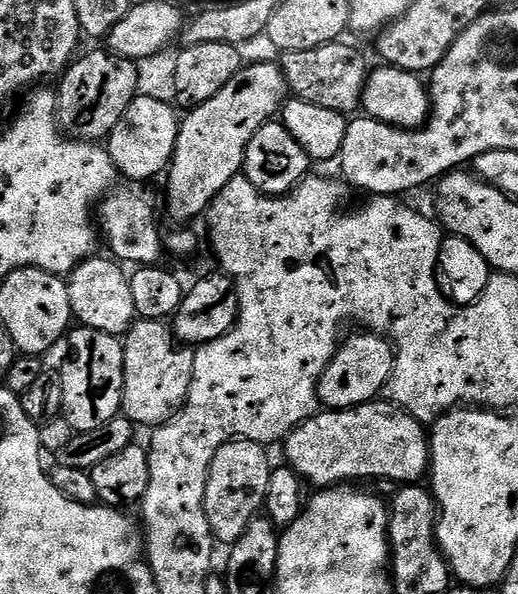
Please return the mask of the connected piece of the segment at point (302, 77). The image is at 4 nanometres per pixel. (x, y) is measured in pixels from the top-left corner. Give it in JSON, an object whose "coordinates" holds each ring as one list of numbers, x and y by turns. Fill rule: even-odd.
{"coordinates":[[343,43,282,53,281,67,290,95,294,99,313,102,313,106,325,106,325,110,337,110,344,114,351,114,354,108,360,107,369,67,367,68,366,58,353,45]]}

